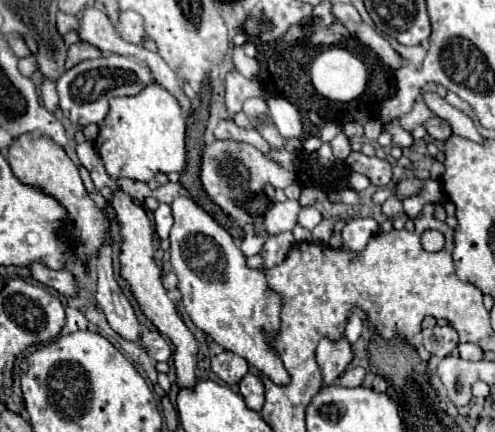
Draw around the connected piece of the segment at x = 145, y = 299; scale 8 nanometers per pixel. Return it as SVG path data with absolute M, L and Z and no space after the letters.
M117 192L111 200L113 208L117 210L117 220L119 220L119 232L121 232L121 274L123 278L129 282L133 296L137 298L139 306L143 308L145 316L155 324L155 328L173 342L175 346L175 354L173 354L173 362L175 362L175 372L177 372L177 384L191 388L195 384L195 364L197 364L197 342L191 334L191 330L185 326L185 322L181 320L181 316L175 310L175 304L169 300L167 290L161 284L161 270L157 268L155 260L153 260L153 224L149 214L143 210L143 206L135 204L135 200L131 200L129 194L125 192Z

